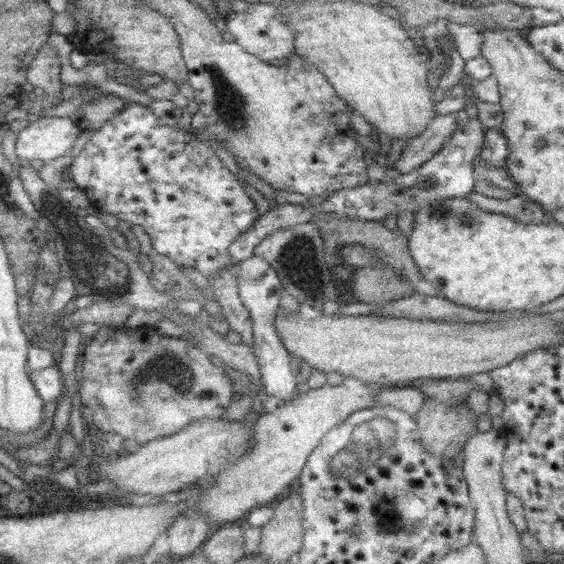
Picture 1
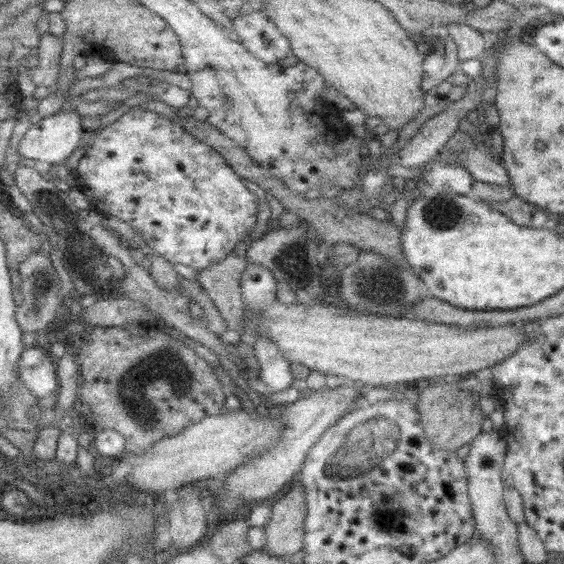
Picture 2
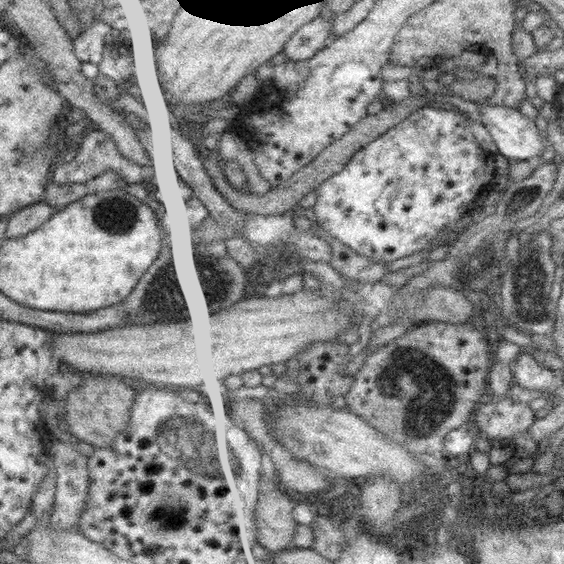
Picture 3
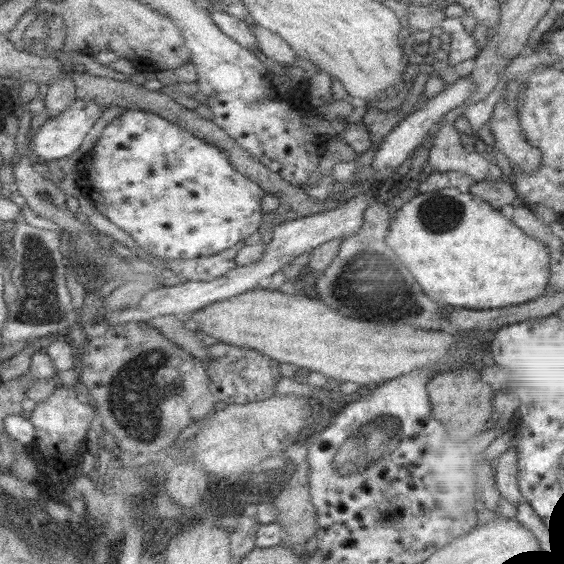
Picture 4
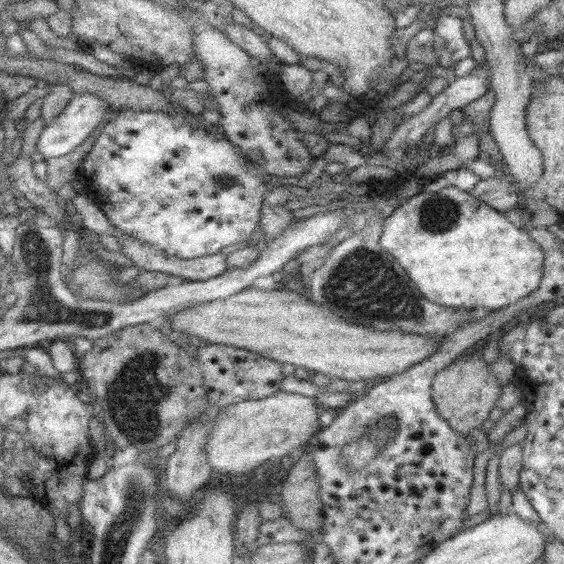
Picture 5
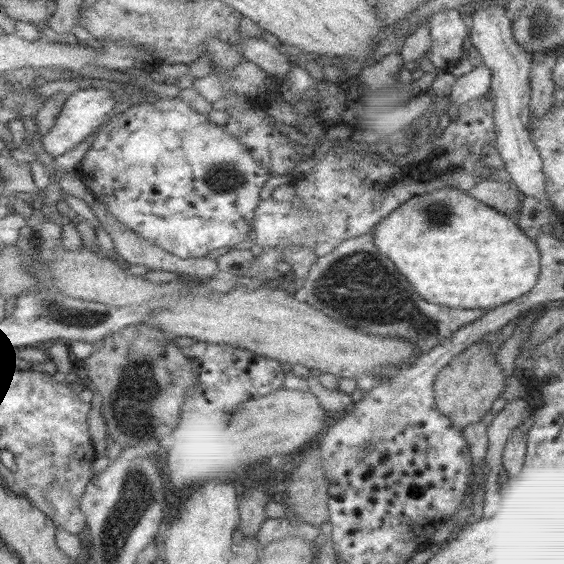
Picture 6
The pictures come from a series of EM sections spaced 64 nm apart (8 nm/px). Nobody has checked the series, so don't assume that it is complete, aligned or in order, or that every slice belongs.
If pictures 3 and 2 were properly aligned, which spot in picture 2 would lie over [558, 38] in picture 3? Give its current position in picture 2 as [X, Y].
[15, 41]

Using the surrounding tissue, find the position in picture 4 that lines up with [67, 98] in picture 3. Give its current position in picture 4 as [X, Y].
[489, 96]

